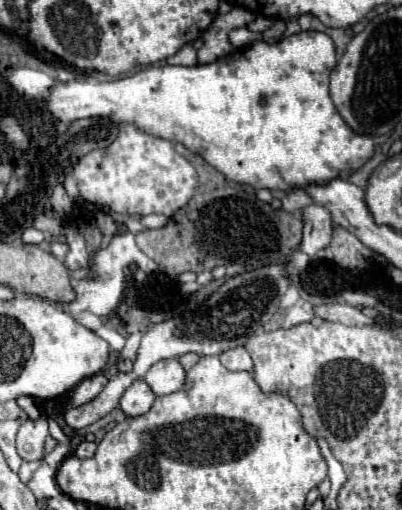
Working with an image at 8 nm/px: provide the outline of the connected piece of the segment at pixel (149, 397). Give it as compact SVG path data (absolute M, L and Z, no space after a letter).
M138 379L124 391L120 399L120 409L126 417L138 417L146 413L152 403L154 403L154 393L150 393L150 387L142 379Z

